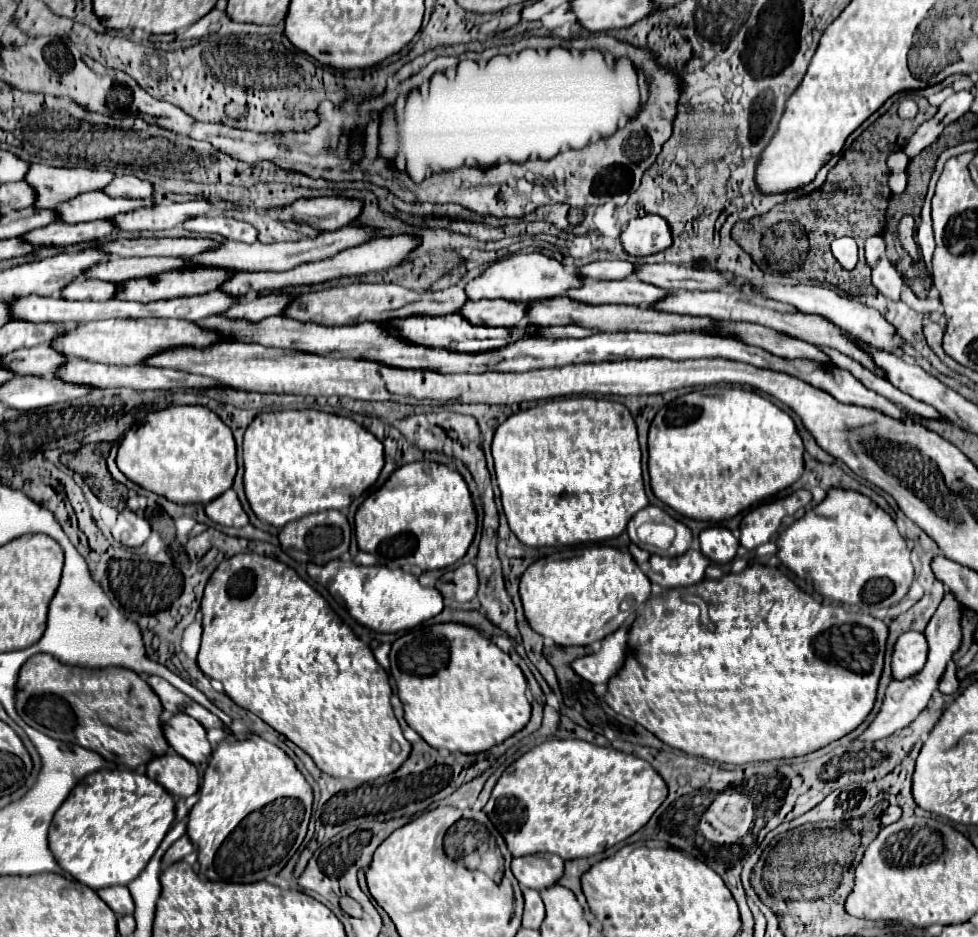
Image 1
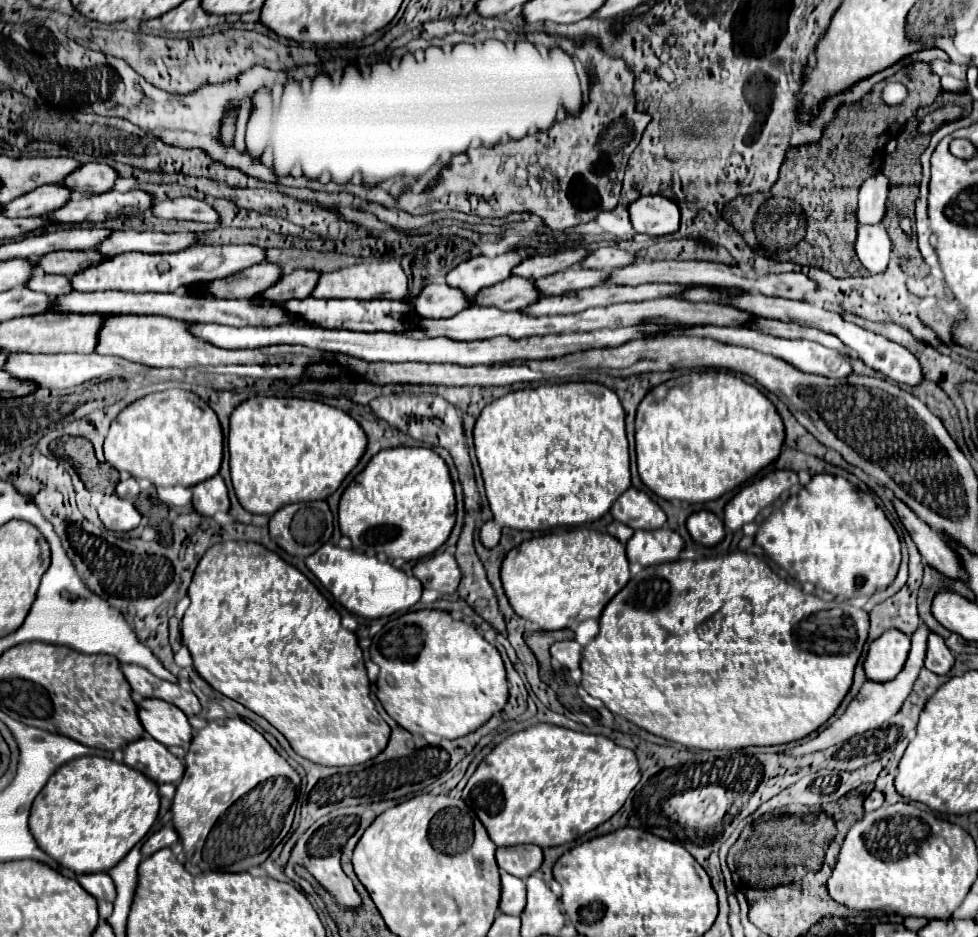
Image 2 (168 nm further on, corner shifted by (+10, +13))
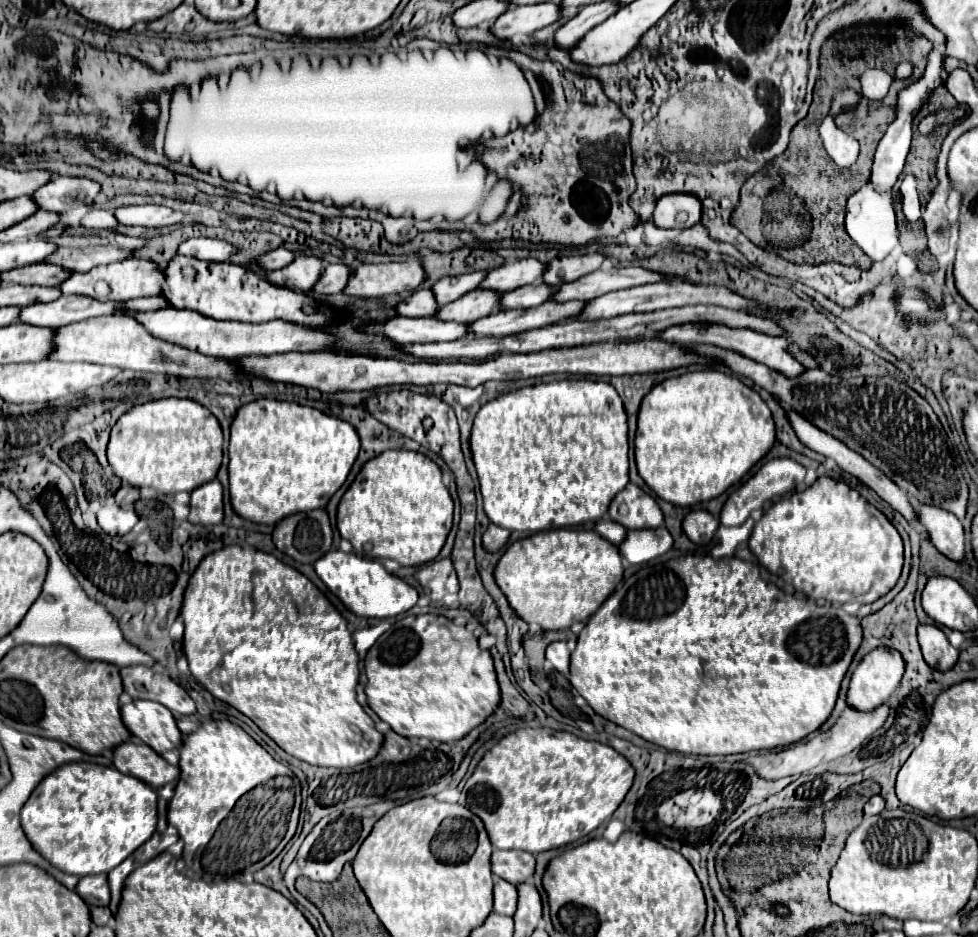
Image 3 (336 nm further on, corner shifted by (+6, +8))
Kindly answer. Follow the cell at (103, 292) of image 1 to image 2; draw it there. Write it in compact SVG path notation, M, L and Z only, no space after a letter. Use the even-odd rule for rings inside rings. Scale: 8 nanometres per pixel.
M42 270L32 272L32 278L28 280L28 288L36 290L36 292L44 292L50 298L72 292L68 276L54 276L54 274L46 274Z

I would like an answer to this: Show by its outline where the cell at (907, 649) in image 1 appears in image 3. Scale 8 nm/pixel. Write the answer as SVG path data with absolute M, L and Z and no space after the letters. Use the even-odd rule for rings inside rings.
M878 647L870 651L856 667L850 689L848 705L870 711L886 703L890 695L898 689L904 677L904 659L900 651L888 647Z

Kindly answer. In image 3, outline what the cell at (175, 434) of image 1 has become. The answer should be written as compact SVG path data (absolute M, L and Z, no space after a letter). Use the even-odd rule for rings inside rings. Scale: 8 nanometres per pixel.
M156 399L132 407L112 427L108 463L114 475L134 487L154 487L162 493L194 491L212 481L222 465L222 429L218 419L192 399Z

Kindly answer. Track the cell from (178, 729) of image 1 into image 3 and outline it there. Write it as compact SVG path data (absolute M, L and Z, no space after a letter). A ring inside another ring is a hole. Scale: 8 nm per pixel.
M132 701L122 705L122 719L130 733L150 745L156 753L180 749L182 733L172 713L160 703Z

